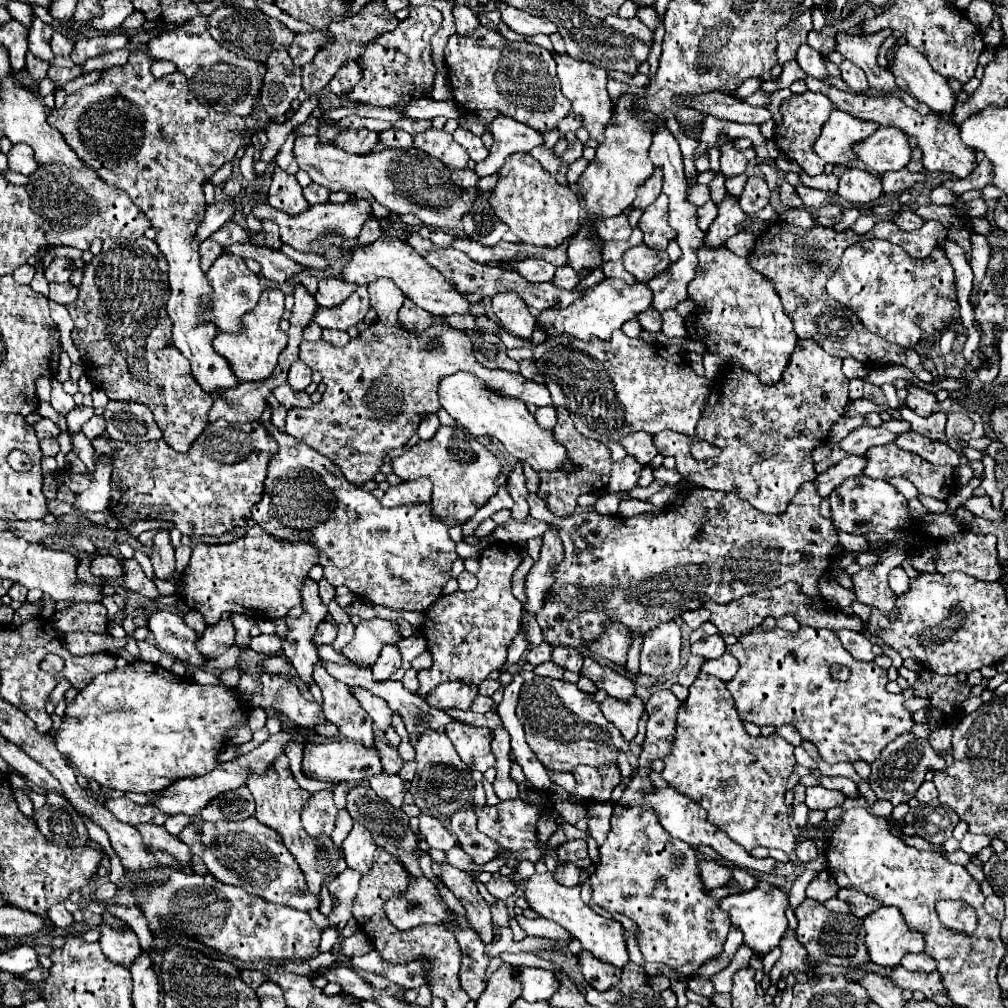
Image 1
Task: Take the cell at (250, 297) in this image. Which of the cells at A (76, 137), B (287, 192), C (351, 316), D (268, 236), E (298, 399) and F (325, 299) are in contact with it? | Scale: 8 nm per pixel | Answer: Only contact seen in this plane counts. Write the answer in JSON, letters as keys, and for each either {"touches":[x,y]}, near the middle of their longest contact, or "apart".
{"A":{"touches":[202,306]},"B":"apart","C":"apart","D":"apart","E":"apart","F":"apart"}

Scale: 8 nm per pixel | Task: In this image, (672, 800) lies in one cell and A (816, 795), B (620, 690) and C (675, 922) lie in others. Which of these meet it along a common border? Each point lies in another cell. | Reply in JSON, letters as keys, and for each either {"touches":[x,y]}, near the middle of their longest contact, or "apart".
{"A":"apart","B":"apart","C":{"touches":[661,824]}}

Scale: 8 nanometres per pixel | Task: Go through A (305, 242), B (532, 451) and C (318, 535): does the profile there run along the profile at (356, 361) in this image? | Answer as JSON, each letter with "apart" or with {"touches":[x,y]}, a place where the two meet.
{"A":"apart","B":{"touches":[482,382]},"C":{"touches":[325,457]}}

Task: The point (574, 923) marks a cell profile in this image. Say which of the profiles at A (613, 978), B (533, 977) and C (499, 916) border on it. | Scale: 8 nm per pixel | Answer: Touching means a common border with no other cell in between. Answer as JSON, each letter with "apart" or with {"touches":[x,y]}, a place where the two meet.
{"A":{"touches":[601,960]},"B":"apart","C":"apart"}

